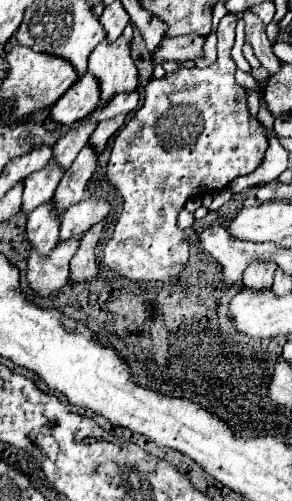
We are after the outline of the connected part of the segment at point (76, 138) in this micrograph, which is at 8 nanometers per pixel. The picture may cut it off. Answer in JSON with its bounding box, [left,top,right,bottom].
[54,126,96,170]

